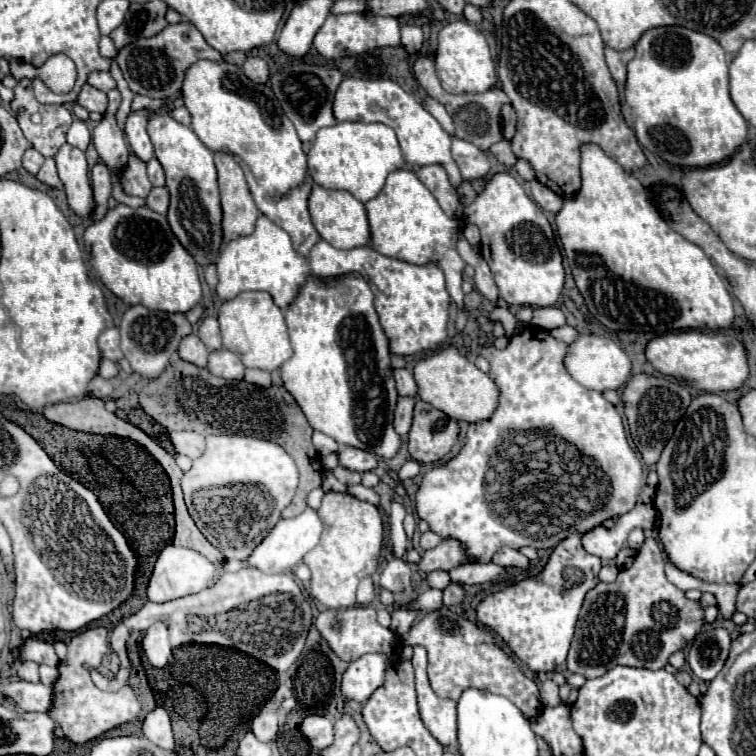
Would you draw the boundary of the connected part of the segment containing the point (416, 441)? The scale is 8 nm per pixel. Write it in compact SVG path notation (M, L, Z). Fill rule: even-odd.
M417 399L413 425L409 431L409 453L419 463L435 463L443 459L455 445L459 425L433 405Z

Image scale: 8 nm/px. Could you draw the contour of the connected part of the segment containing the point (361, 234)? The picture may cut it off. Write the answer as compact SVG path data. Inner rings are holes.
M313 185L313 191L309 195L309 213L319 235L333 247L353 249L369 243L369 223L367 223L365 205L357 201L349 191L335 191Z

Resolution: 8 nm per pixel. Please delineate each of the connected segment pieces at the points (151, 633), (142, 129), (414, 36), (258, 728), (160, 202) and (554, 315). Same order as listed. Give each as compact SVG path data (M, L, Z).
M161 621L155 623L155 625L151 625L145 631L145 637L141 641L141 647L143 647L143 653L145 653L147 661L153 667L163 669L169 663L169 659L171 659L171 645L169 645L167 627Z
M153 109L131 111L127 117L127 123L125 123L125 135L129 139L129 145L141 161L149 161L153 157L153 143L147 135L147 121L153 115L155 115Z
M401 21L401 41L409 53L417 53L423 47L423 31L417 25Z
M269 701L265 705L265 709L253 719L253 735L263 741L263 743L273 743L277 737L277 729L279 729L279 707L277 703Z
M155 187L147 197L147 207L155 209L155 213L165 215L169 207L169 191L165 187Z
M543 307L543 309L535 309L533 313L533 327L541 327L541 329L555 329L561 327L565 323L565 315L561 309L557 307Z

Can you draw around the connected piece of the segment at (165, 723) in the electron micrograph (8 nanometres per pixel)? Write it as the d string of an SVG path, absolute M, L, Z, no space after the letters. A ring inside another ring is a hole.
M163 707L151 711L143 721L143 735L161 749L173 749L173 731L169 727L169 713Z

